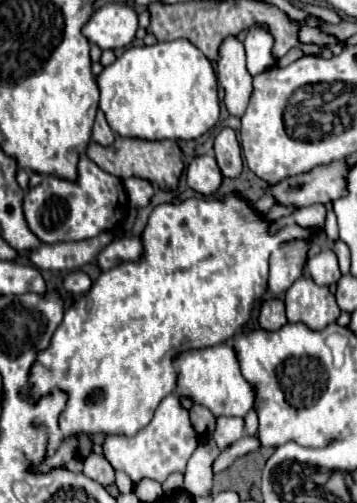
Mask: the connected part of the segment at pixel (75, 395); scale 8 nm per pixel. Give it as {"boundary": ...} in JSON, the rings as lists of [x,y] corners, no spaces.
{"boundary":[[[227,193],[221,199],[209,199],[209,197],[191,197],[185,199],[181,203],[161,203],[157,205],[151,215],[149,221],[143,229],[141,243],[143,243],[143,253],[137,261],[127,261],[127,263],[119,263],[117,267],[101,273],[97,277],[97,281],[91,285],[89,293],[79,299],[71,309],[67,309],[63,323],[57,327],[53,339],[51,339],[51,347],[47,351],[39,353],[39,359],[35,363],[35,367],[31,369],[31,383],[33,383],[33,395],[45,395],[51,389],[63,389],[69,393],[69,401],[67,407],[63,411],[63,415],[59,417],[59,431],[53,433],[49,437],[49,445],[47,445],[47,455],[53,455],[55,449],[61,445],[61,441],[69,435],[77,435],[77,433],[107,433],[107,435],[127,435],[133,437],[137,435],[145,425],[149,425],[149,421],[155,415],[155,409],[159,407],[161,399],[165,399],[167,395],[175,393],[177,389],[177,369],[173,367],[173,357],[189,351],[189,349],[201,349],[201,347],[213,347],[225,341],[231,341],[235,337],[237,331],[241,331],[249,321],[251,321],[251,313],[255,303],[261,301],[261,297],[267,291],[267,277],[269,277],[269,255],[271,255],[271,247],[275,243],[289,243],[295,239],[303,239],[303,241],[313,241],[321,235],[321,229],[305,229],[299,225],[293,227],[283,227],[277,233],[271,231],[273,221],[267,219],[265,213],[253,209],[253,205],[249,203],[247,197],[243,197],[241,193]]]}

